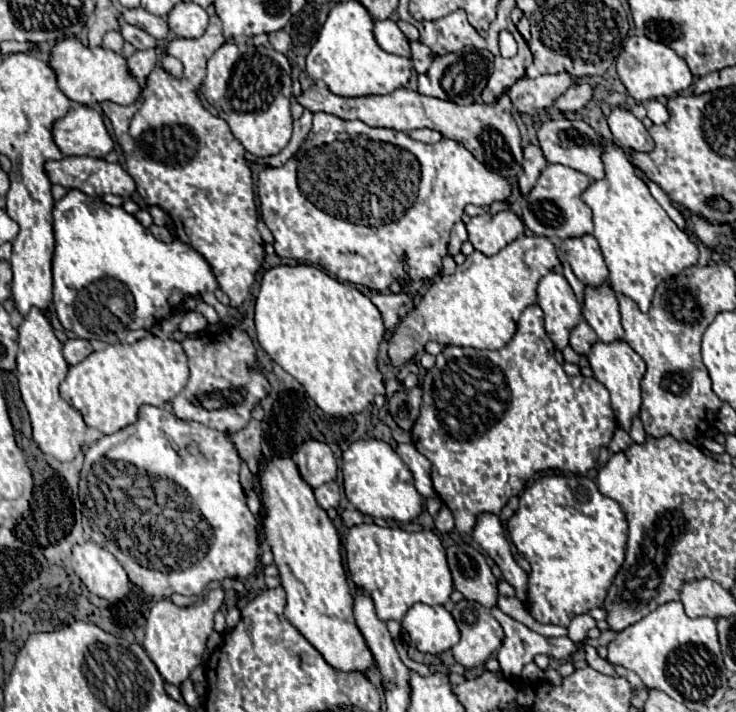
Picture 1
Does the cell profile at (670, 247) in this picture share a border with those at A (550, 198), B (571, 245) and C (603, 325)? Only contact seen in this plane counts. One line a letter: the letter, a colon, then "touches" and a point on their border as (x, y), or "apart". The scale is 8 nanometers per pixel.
A: touches (588, 206)
B: touches (602, 255)
C: touches (612, 287)

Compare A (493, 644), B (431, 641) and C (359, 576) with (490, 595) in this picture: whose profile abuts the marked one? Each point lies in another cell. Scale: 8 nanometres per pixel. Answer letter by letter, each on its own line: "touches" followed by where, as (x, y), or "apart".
A: touches (477, 602)
B: apart
C: touches (449, 569)

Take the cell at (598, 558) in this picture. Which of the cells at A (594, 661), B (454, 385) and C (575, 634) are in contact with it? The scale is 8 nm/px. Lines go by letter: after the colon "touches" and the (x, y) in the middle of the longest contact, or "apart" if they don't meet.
A: apart
B: touches (576, 474)
C: touches (575, 616)

